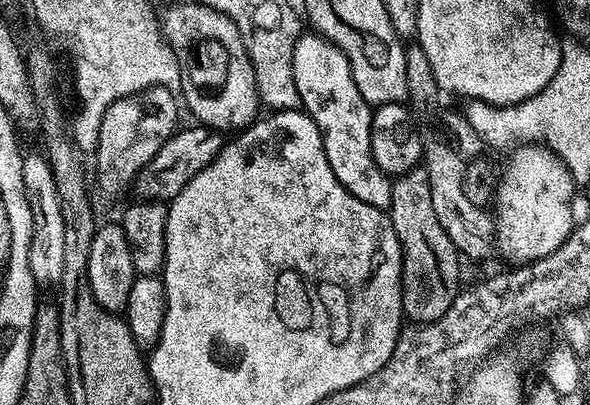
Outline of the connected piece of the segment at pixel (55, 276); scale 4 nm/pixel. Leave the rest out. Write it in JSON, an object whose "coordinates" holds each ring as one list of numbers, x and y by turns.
{"coordinates":[[25,154,22,163,22,185,26,193,26,201,32,214,32,240,28,250,30,273,37,284,59,284,62,277,62,261,64,260,64,239,66,229,62,229,62,205,58,205,58,189,54,189,54,177,43,154]]}

